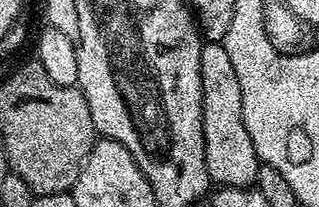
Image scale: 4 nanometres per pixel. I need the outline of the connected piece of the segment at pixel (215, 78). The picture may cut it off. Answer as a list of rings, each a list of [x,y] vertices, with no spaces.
[[[223,43],[201,44],[202,59],[202,135],[204,136],[204,154],[206,155],[206,171],[209,182],[230,189],[246,189],[255,186],[256,176],[261,167],[260,156],[254,151],[254,143],[250,139],[250,131],[246,131],[246,123],[242,115],[242,87],[238,84],[238,74],[230,63],[230,55],[226,55]]]

